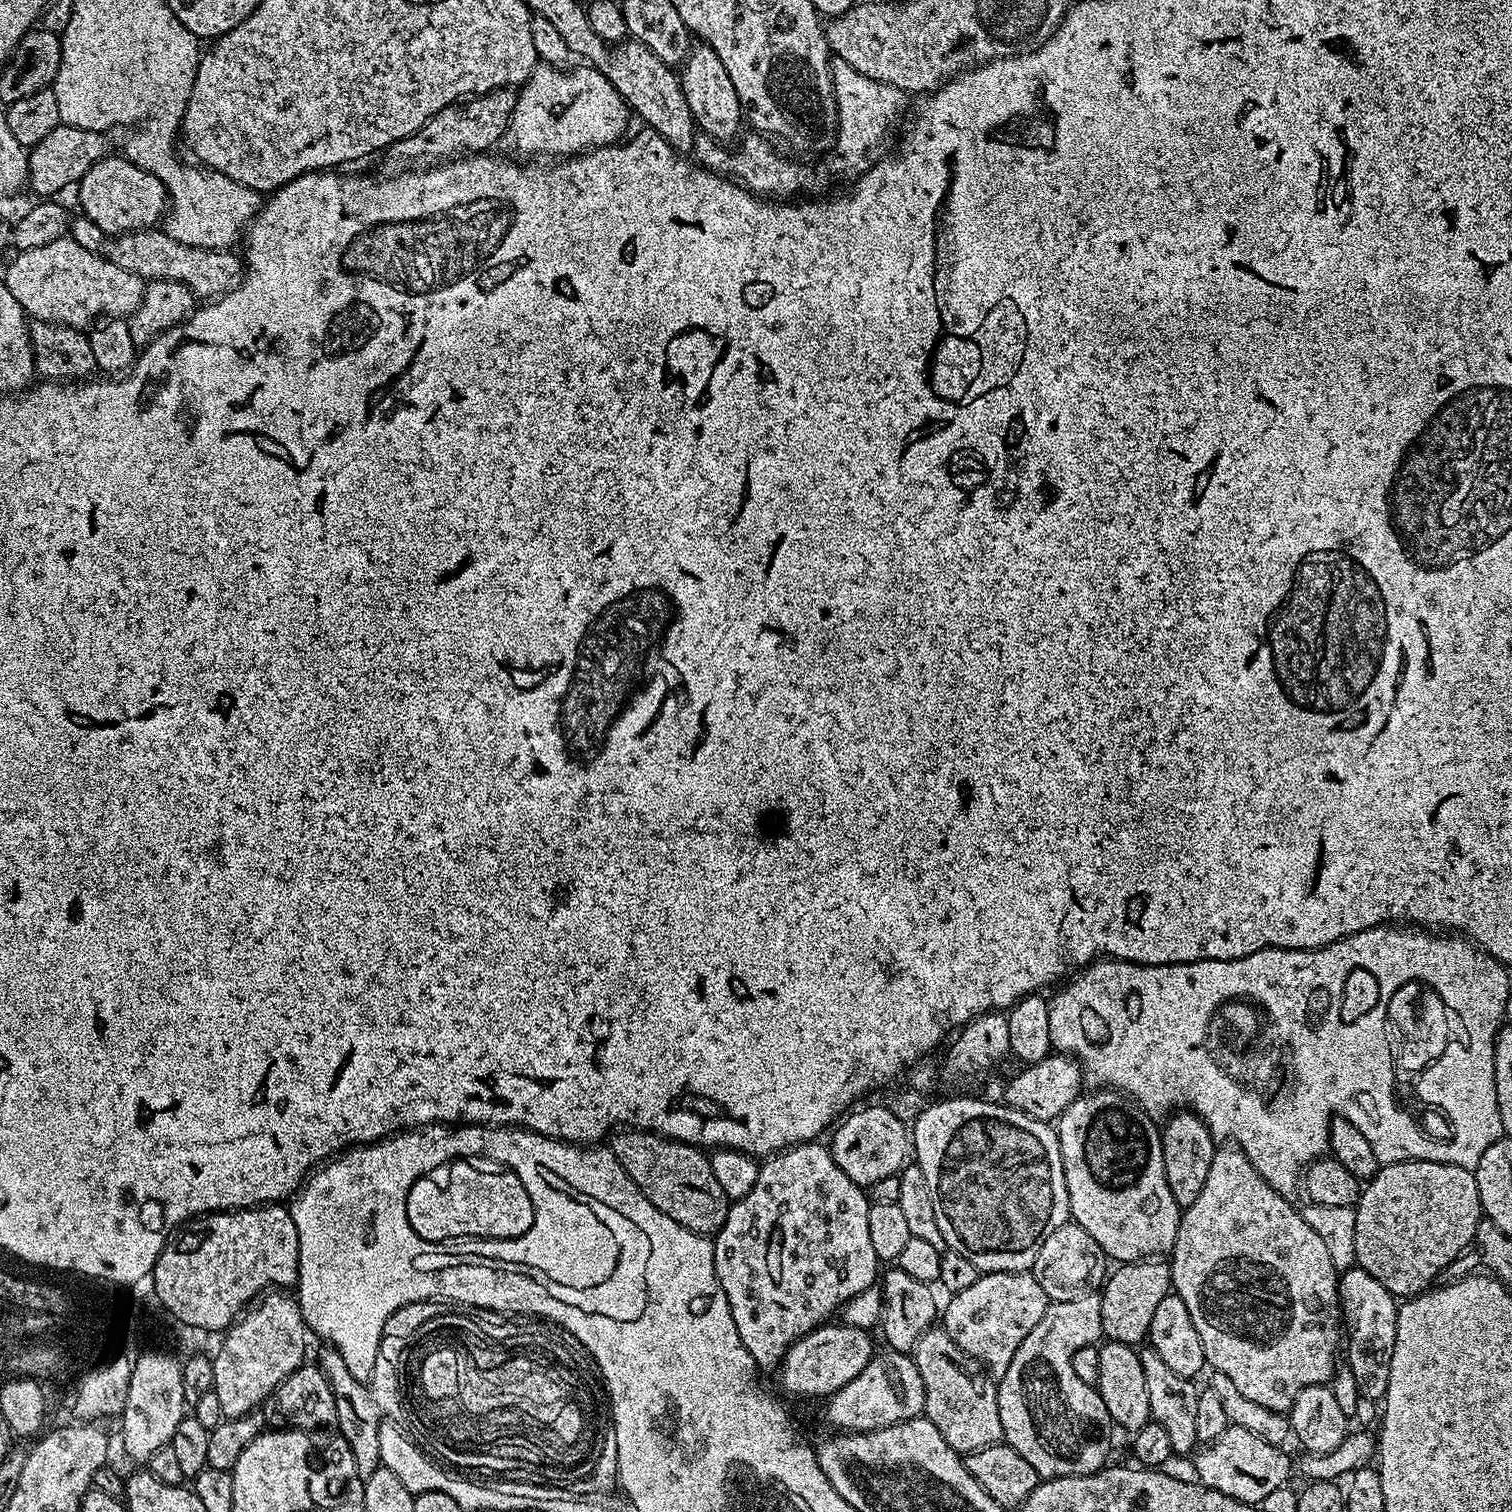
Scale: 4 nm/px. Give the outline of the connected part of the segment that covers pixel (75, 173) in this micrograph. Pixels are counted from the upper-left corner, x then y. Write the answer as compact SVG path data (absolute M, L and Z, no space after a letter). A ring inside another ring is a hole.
M60 124L42 142L31 145L28 152L27 187L37 192L37 197L52 198L63 188L79 185L90 166L94 166L104 156L109 155L110 148L105 133L94 130L82 130L69 124Z

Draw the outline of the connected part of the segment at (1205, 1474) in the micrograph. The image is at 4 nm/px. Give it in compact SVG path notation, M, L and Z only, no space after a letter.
M1234 1424L1217 1440L1207 1441L1195 1453L1195 1479L1205 1488L1218 1490L1238 1502L1258 1506L1262 1498L1266 1498L1266 1494L1285 1487L1291 1481L1288 1479L1291 1478L1292 1472L1294 1476L1294 1460L1284 1451L1281 1445L1266 1442L1266 1438L1258 1438L1258 1434L1250 1434L1250 1430L1242 1430L1242 1426Z

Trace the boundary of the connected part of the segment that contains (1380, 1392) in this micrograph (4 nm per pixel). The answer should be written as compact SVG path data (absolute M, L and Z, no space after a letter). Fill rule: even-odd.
M1359 1266L1345 1269L1339 1275L1338 1282L1342 1332L1346 1344L1348 1340L1346 1365L1354 1374L1360 1400L1383 1401L1390 1386L1390 1358L1394 1358L1397 1297L1392 1296L1386 1286L1382 1286L1373 1275Z

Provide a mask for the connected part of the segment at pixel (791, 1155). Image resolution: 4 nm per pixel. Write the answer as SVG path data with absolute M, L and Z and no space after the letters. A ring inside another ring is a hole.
M809 1142L798 1144L794 1148L786 1148L774 1156L767 1157L760 1164L758 1182L754 1182L754 1190L750 1190L750 1194L746 1194L746 1198L735 1201L729 1207L726 1222L722 1226L722 1230L716 1233L712 1244L712 1271L726 1294L726 1302L730 1302L730 1314L734 1318L734 1326L738 1326L738 1338L742 1338L742 1346L746 1346L746 1350L750 1350L750 1358L754 1358L757 1369L779 1369L780 1361L788 1353L790 1345L803 1338L812 1329L819 1328L825 1322L831 1321L835 1317L832 1316L835 1312L837 1315L852 1298L877 1283L878 1261L874 1254L874 1245L870 1243L869 1203L865 1189L859 1184L850 1182L850 1178L846 1178L846 1174L842 1174L842 1170L838 1170L838 1162L834 1162L831 1151L825 1145L823 1148L820 1142Z

